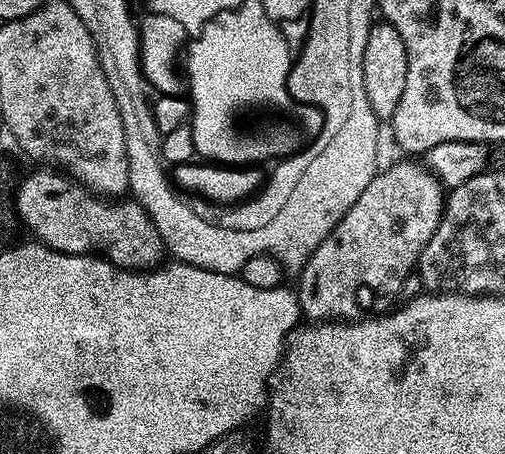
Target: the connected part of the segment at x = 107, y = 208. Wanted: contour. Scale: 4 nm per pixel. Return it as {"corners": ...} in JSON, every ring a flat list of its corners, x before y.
{"corners":[[49,167,37,170,39,173,30,173,26,178,21,178,16,189,18,202,18,220,35,233,37,240,50,249,61,253,84,253,87,255,98,254,113,265,131,271,149,271,158,268,164,261,164,246,160,239,160,231,156,231,156,223,140,207,140,203,133,199,107,199,97,193,85,189,83,185,75,182,74,178,67,177,61,171]]}

